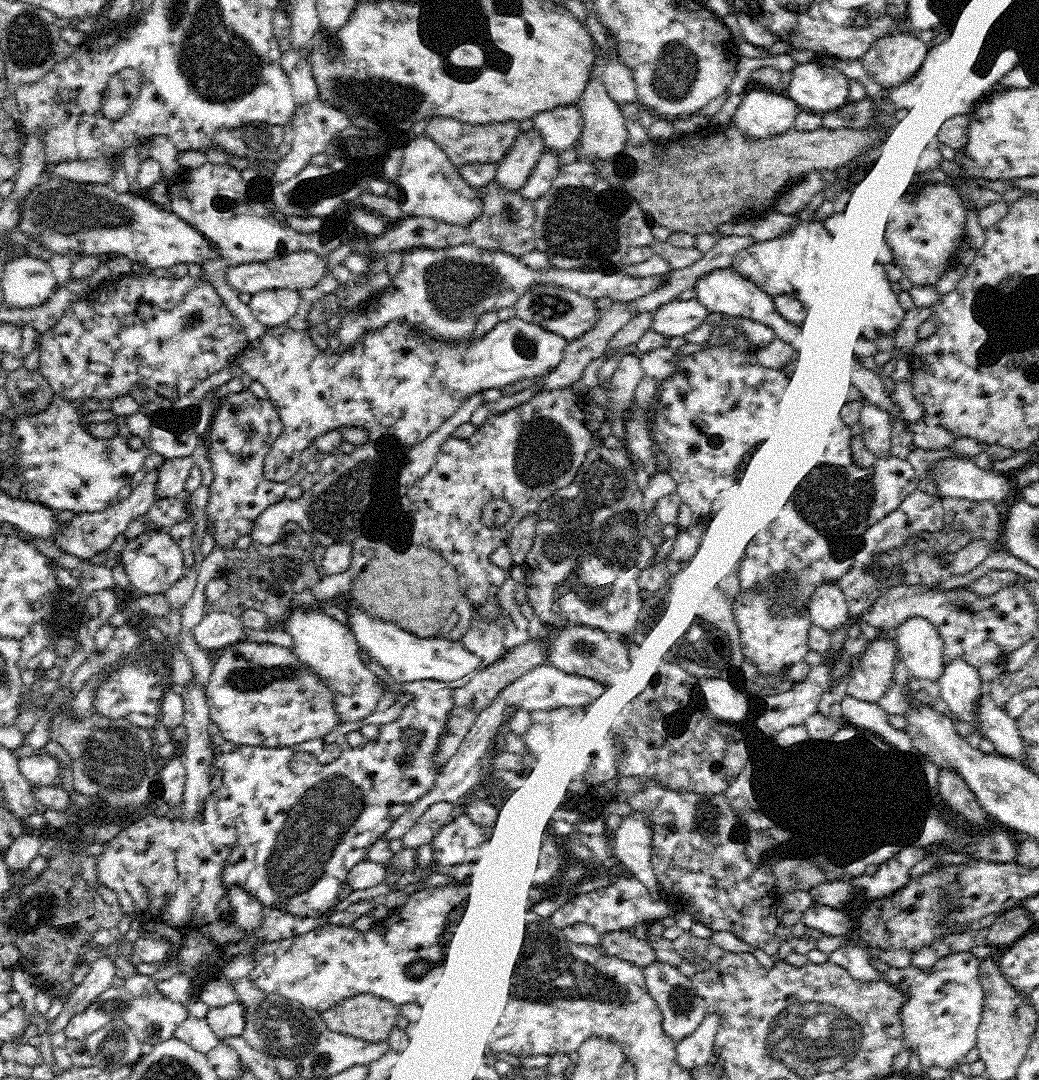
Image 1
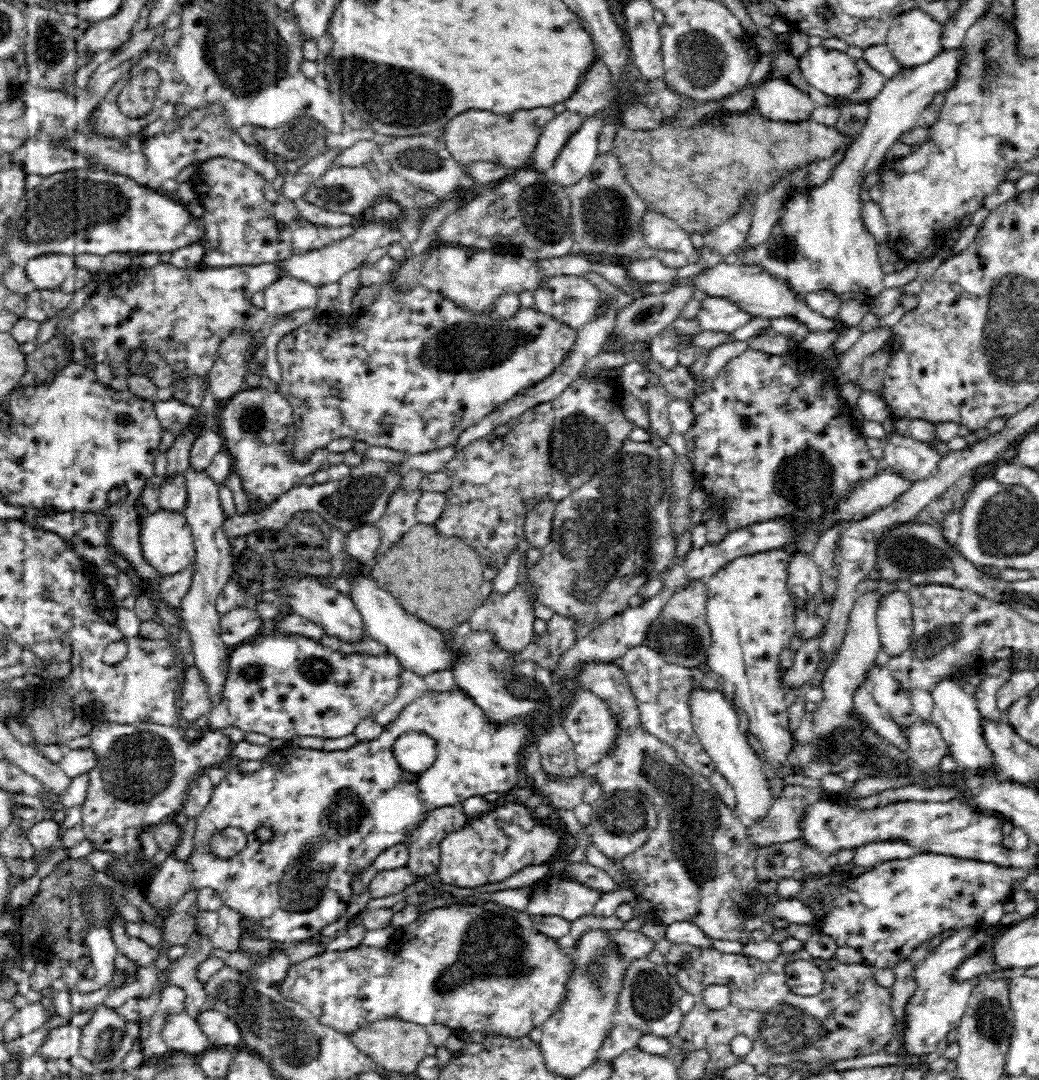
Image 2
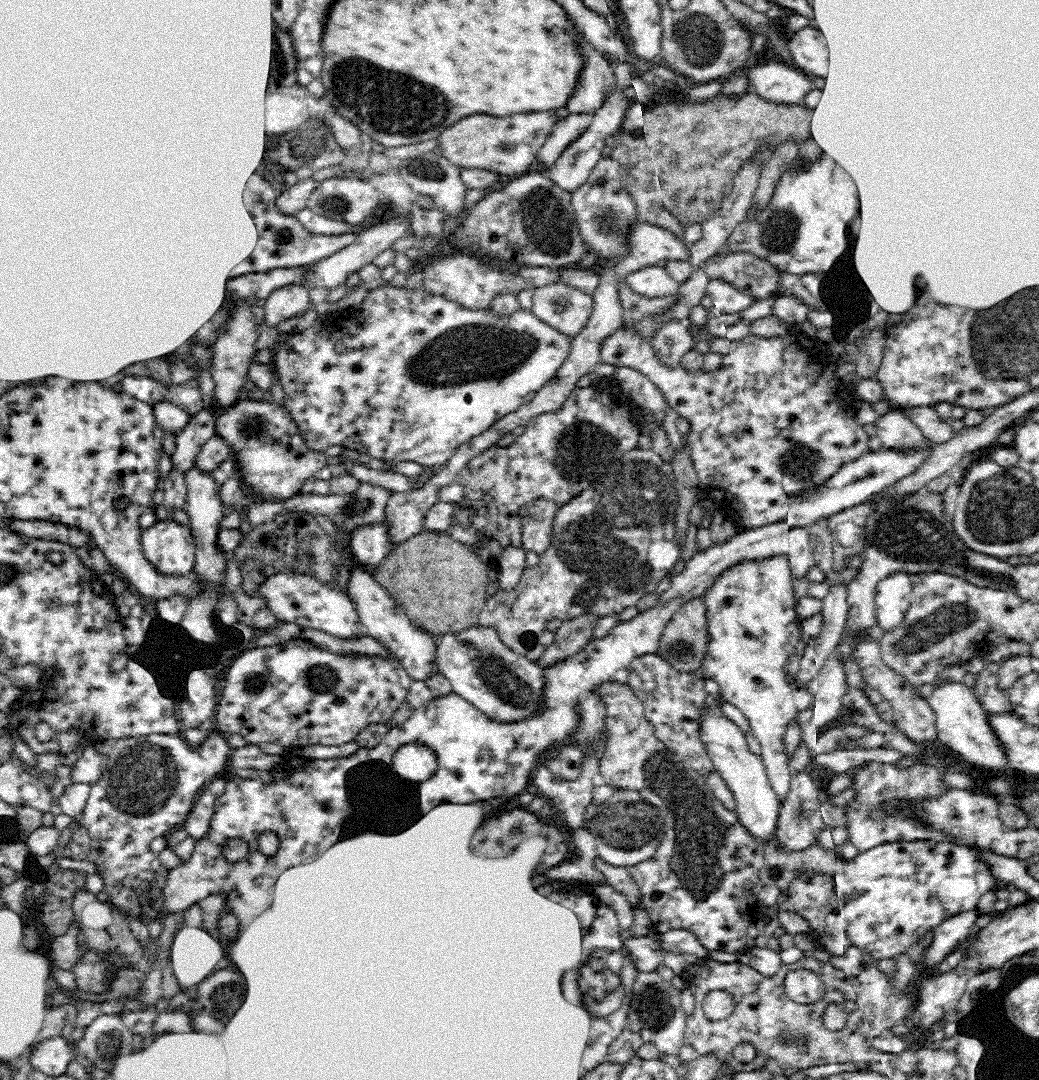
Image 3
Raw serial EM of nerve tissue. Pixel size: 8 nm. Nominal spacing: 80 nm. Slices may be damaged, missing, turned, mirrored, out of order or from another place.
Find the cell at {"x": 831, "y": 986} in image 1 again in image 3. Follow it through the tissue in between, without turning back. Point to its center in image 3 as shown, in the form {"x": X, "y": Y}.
{"x": 794, "y": 1034}

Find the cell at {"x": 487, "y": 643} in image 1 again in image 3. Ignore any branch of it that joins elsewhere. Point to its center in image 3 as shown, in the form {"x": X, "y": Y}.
{"x": 611, "y": 545}

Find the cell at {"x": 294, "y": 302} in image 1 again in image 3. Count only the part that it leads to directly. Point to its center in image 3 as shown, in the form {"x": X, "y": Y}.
{"x": 294, "y": 301}

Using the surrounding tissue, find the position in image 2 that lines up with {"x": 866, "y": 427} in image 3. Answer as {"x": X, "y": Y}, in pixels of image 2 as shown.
{"x": 869, "y": 439}

